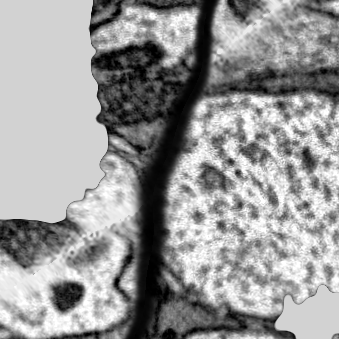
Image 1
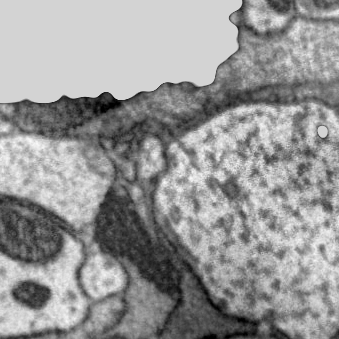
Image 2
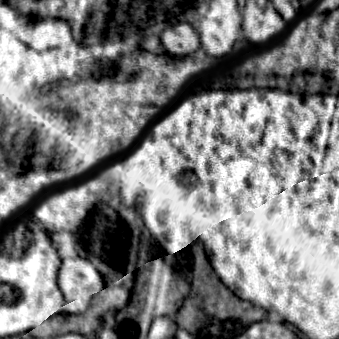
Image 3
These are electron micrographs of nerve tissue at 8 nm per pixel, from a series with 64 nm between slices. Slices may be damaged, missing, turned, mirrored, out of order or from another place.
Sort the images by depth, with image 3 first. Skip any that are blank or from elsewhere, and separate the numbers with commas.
3, 2, 1

